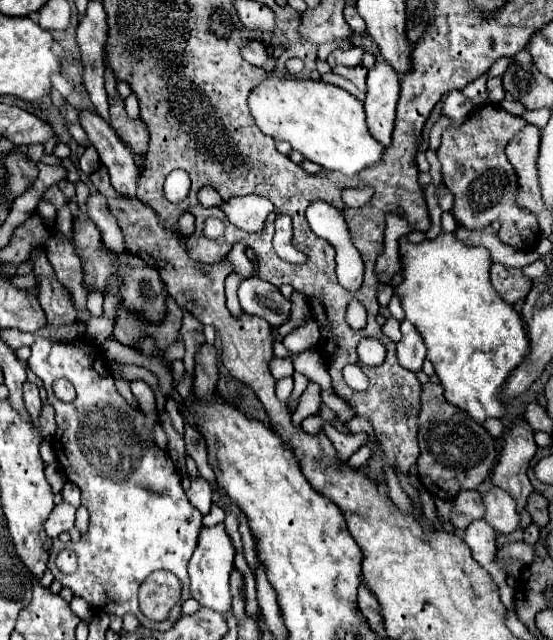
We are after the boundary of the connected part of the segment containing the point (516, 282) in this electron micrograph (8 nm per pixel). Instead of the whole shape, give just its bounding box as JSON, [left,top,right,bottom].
[491,263,531,305]

